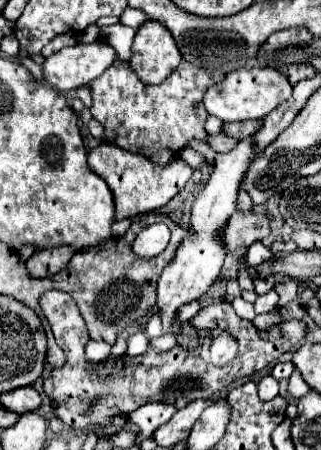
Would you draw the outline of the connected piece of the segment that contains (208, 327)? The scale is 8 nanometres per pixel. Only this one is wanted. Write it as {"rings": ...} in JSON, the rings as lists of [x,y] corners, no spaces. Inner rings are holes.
{"rings":[[[228,302],[200,308],[190,324],[200,338],[194,350],[184,350],[176,344],[168,352],[158,352],[148,346],[140,356],[108,356],[96,364],[88,362],[84,354],[70,354],[62,368],[52,370],[50,376],[44,378],[44,392],[58,400],[54,414],[74,430],[84,430],[92,426],[108,428],[112,426],[114,416],[130,414],[146,402],[164,402],[184,408],[198,398],[222,396],[230,382],[260,372],[286,352],[274,350],[274,328],[262,332],[256,330],[250,320],[238,318]]]}

